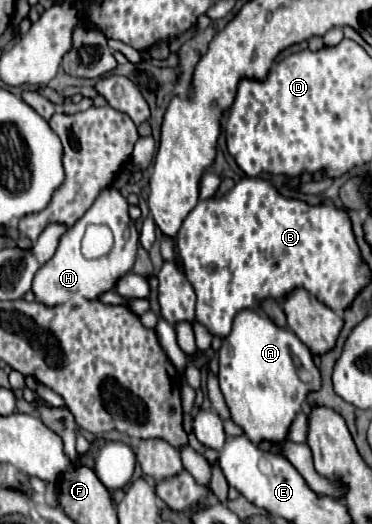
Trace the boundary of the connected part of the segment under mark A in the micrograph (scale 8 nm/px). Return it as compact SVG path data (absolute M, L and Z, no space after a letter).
M243 309L233 319L233 329L227 337L223 337L221 349L219 349L219 387L225 395L225 401L231 409L233 423L245 429L245 435L259 443L263 439L281 443L287 439L289 425L301 405L305 403L305 397L311 389L321 387L319 369L315 367L311 359L309 347L291 331L285 327L277 327L269 317L259 315L253 309Z

